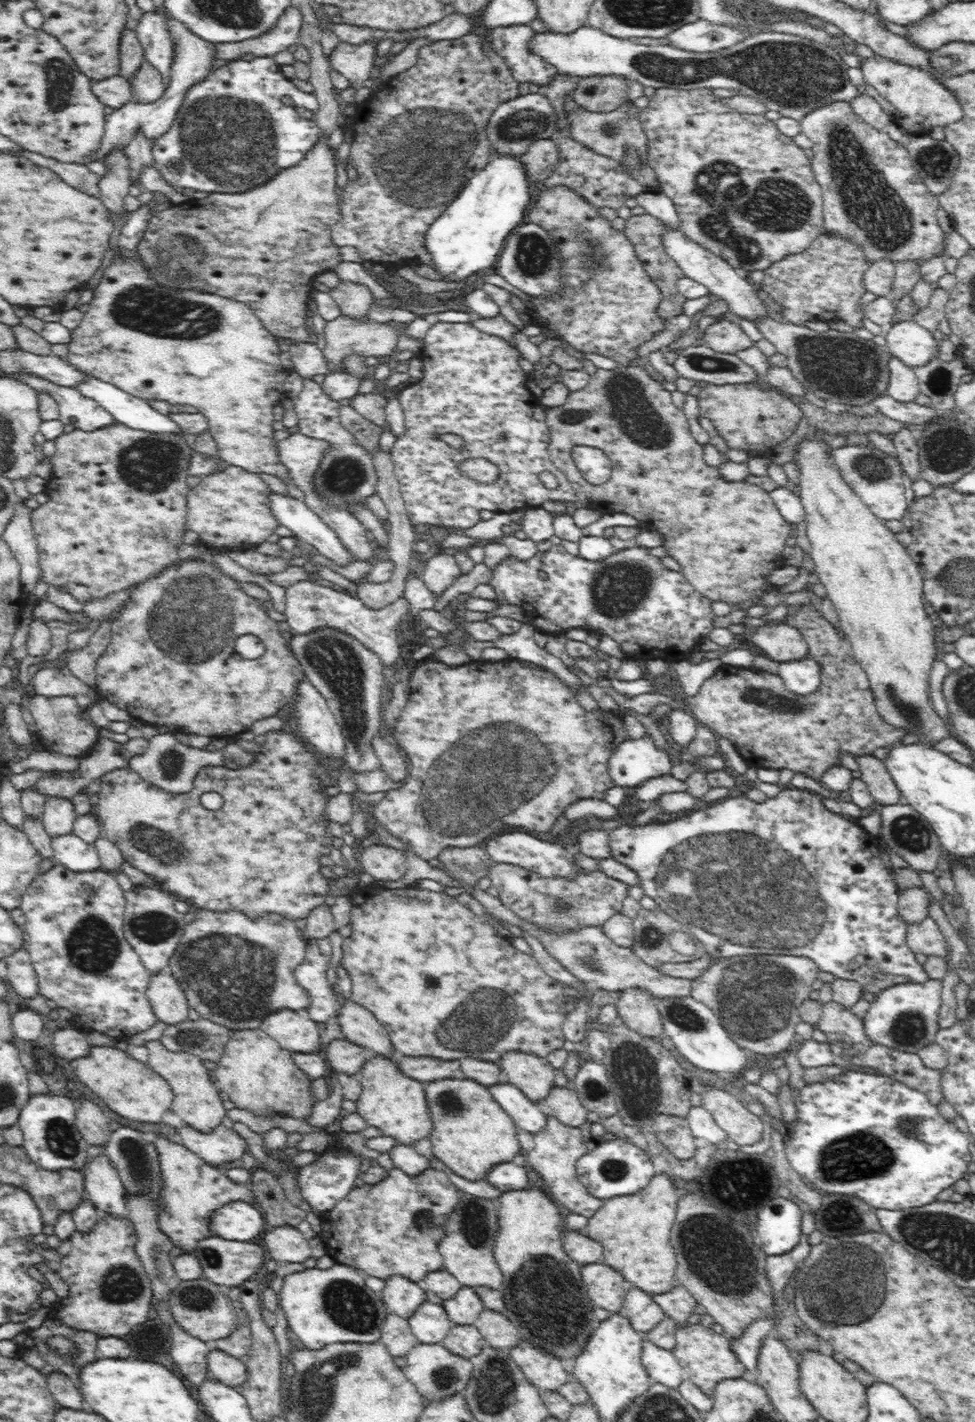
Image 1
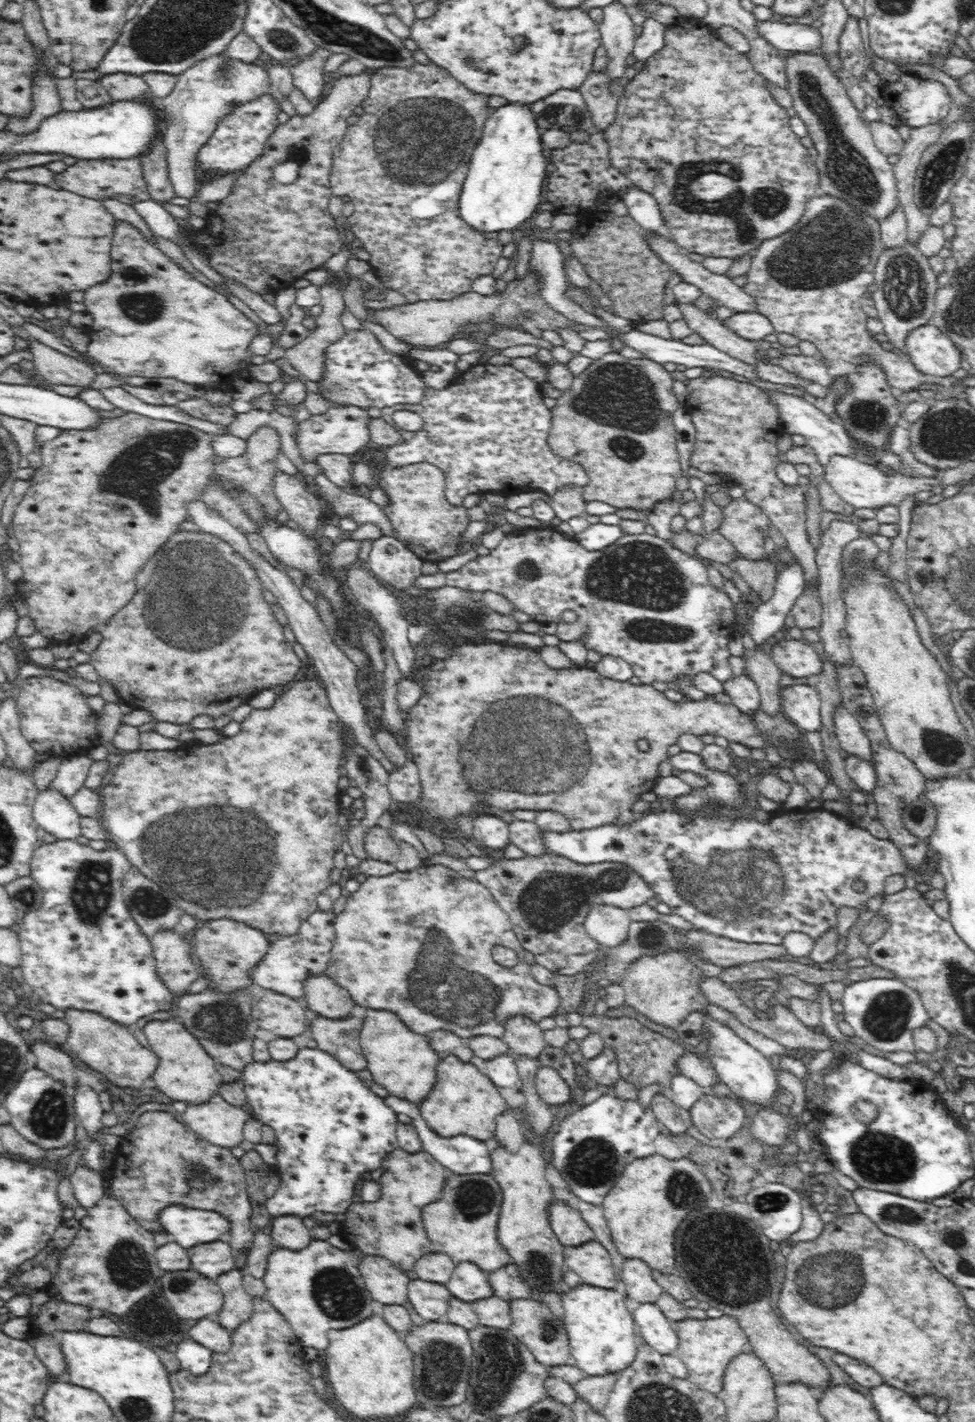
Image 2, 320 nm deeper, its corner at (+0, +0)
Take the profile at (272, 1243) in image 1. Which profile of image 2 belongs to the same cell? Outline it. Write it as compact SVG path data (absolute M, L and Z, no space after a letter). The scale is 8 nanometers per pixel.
M284 1215L273 1218L271 1238L278 1242L281 1248L300 1252L308 1246L312 1238L309 1229L299 1216Z

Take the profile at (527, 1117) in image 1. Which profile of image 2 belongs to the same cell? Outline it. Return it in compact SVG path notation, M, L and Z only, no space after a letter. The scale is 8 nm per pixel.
M512 1054L496 1056L494 1060L480 1060L478 1069L486 1072L486 1076L492 1079L496 1086L514 1090L521 1090L522 1079L520 1078L514 1056Z

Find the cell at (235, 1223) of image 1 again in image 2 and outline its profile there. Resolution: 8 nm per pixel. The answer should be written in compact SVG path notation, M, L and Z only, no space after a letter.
M172 1205L160 1212L159 1220L171 1239L184 1248L190 1248L197 1244L218 1241L222 1234L233 1234L232 1224L220 1212L206 1211L204 1209L190 1208L182 1205Z

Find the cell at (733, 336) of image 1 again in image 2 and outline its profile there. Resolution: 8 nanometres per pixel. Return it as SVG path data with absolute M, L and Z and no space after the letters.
M759 311L735 313L726 319L724 324L738 336L752 341L759 341L768 334L776 333L770 320Z

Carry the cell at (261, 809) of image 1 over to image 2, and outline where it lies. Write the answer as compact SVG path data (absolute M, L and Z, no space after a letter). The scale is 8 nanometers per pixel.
M307 679L296 681L286 692L278 693L269 709L250 712L248 718L242 721L242 730L234 736L223 736L214 744L193 741L174 750L145 751L140 748L138 751L123 754L120 763L113 767L114 776L110 784L99 789L102 805L99 819L108 832L107 840L124 852L128 864L139 868L140 873L157 881L163 893L179 906L183 913L190 913L196 922L227 918L243 921L244 924L255 926L264 933L282 937L295 935L299 931L300 922L319 909L318 896L332 886L330 870L334 868L334 854L342 846L345 837L342 833L344 829L338 826L337 819L338 810L341 808L338 790L341 777L338 768L344 763L345 754L351 744L345 737L345 728L345 724L331 707L324 686L320 686L316 680Z

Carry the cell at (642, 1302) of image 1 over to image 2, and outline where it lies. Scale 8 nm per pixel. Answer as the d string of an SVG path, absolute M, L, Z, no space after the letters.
M627 1260L619 1274L621 1289L631 1306L640 1303L655 1303L664 1292L654 1279L654 1271L640 1260Z

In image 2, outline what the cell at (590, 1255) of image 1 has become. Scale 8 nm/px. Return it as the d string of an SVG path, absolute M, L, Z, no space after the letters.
M555 1199L548 1207L549 1221L557 1239L565 1246L584 1244L595 1238L595 1234L580 1215L565 1201Z

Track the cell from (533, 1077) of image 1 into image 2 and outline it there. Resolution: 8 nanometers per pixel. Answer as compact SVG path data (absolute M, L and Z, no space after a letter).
M522 1017L508 1022L502 1040L509 1047L514 1059L518 1056L538 1058L547 1044L540 1026Z

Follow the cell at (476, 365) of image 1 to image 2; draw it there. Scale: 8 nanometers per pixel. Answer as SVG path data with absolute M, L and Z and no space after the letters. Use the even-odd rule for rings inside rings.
M486 362L482 366L471 366L466 374L462 372L441 390L424 388L423 397L417 404L383 408L381 418L404 439L402 444L381 448L384 450L386 461L389 462L388 466L393 470L416 463L430 463L437 466L446 476L447 503L453 506L462 506L464 497L468 494L476 494L476 492L502 492L506 494L506 497L510 494L524 493L526 490L544 490L548 494L556 494L564 485L584 487L588 481L581 466L557 458L556 454L549 450L547 440L551 428L551 409L544 404L544 396L540 392L538 382L511 364L492 366ZM399 408L414 411L421 416L423 418L422 429L412 432L398 427L392 419L392 414ZM462 414L468 416L468 420L462 420L460 418Z

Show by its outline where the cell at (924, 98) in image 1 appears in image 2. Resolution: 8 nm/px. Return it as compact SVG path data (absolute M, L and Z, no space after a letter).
M904 74L897 82L886 84L882 92L886 105L896 112L902 124L911 128L934 124L944 119L952 102L944 84L936 80L925 80L912 74Z

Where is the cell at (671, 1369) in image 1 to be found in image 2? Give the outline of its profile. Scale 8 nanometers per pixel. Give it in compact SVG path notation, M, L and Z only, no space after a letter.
M656 1303L633 1305L631 1316L635 1322L638 1335L657 1354L674 1354L678 1346L678 1337L672 1328L671 1320L666 1318Z

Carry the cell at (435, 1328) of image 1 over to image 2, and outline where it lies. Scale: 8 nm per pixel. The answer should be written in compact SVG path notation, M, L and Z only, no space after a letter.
M420 1278L412 1279L408 1283L407 1300L425 1322L438 1322L445 1319L450 1297L445 1284Z

